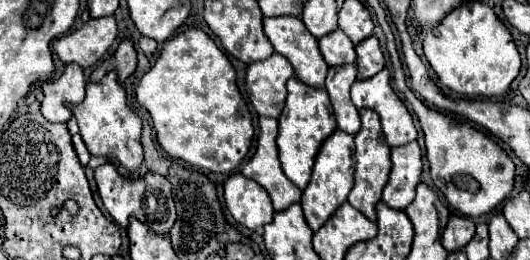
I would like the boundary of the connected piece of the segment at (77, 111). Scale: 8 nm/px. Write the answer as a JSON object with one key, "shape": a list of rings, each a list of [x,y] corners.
{"shape":[[[107,73],[97,83],[87,83],[87,95],[85,99],[71,107],[77,125],[79,135],[87,147],[87,151],[95,157],[107,157],[111,161],[121,163],[127,171],[137,171],[143,163],[143,147],[141,147],[141,119],[127,107],[125,91],[117,81],[115,73]]]}

